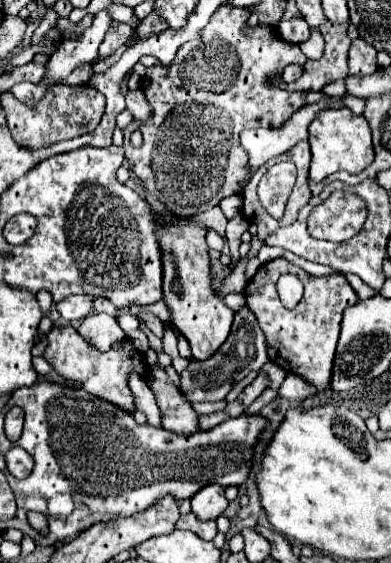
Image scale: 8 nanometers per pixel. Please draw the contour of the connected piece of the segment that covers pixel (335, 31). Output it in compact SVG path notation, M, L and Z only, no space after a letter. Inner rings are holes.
M326 22L320 27L320 32L326 40L326 48L320 60L306 60L306 70L304 74L285 86L282 77L272 78L272 85L279 85L280 88L296 90L296 92L310 92L310 90L322 90L326 84L334 80L344 80L348 76L348 48L350 48L350 38L346 36L348 24L332 24Z

